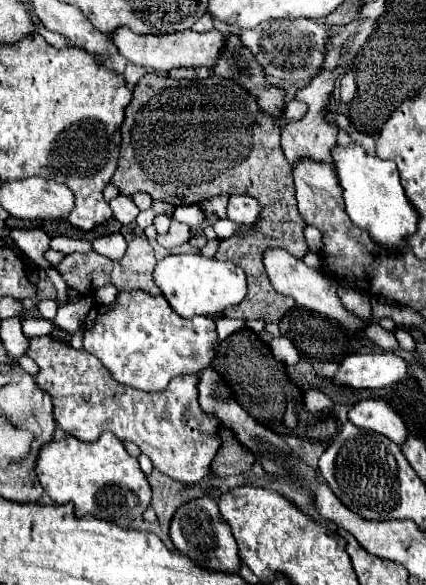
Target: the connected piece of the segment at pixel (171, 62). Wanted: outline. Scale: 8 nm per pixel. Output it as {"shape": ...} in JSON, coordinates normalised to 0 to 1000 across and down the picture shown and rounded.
{"shape":[[[275,48],[275,55],[265,55],[265,75],[298,103],[345,120],[397,123],[401,116],[467,116],[467,113],[495,120],[528,82],[528,58],[514,48],[500,48],[481,58],[467,58],[458,51],[434,51],[387,62],[322,62],[303,48]]]}

